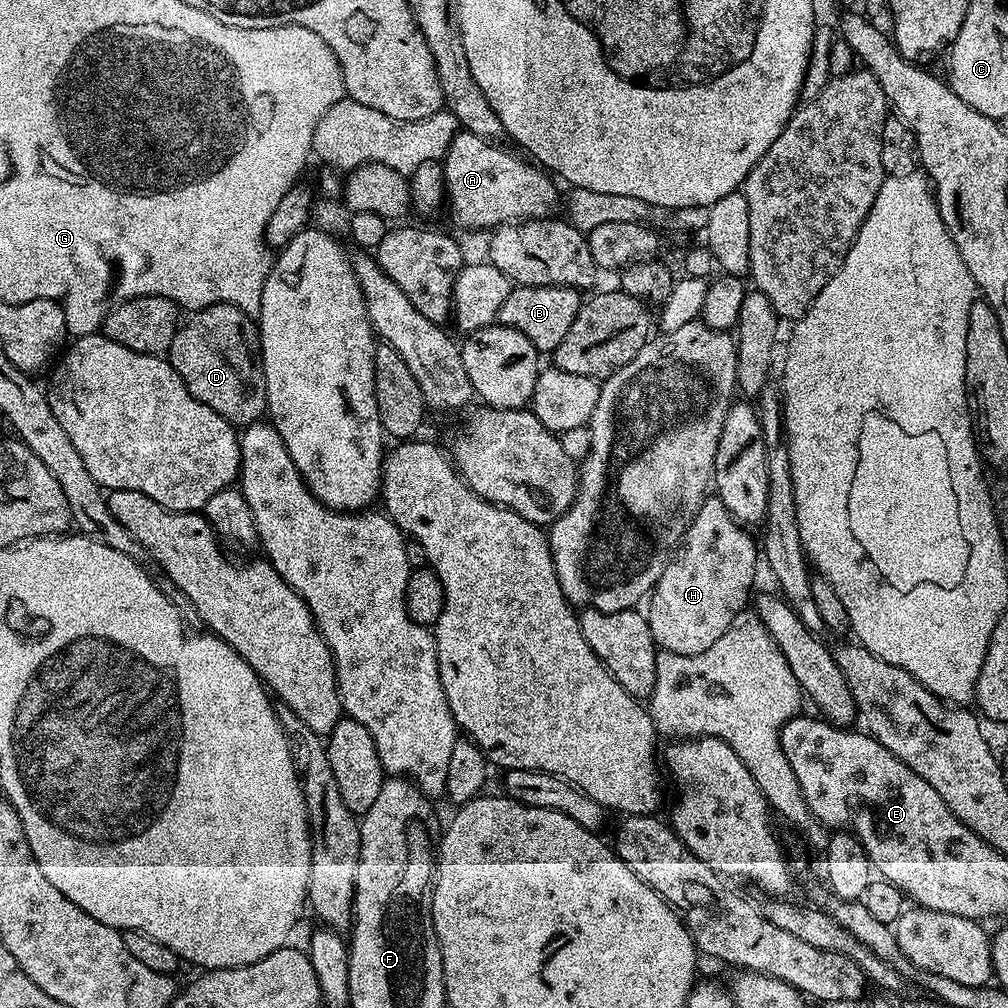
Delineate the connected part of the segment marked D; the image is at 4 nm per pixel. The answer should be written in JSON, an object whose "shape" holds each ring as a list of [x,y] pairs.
{"shape":[[[211,304],[191,313],[176,329],[166,358],[178,370],[186,390],[232,425],[247,426],[265,419],[268,395],[260,360],[260,329],[238,306]]]}

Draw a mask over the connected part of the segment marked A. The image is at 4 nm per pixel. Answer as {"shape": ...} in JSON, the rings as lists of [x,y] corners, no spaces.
{"shape":[[[463,130],[457,132],[450,142],[448,153],[442,161],[446,212],[452,215],[458,227],[495,230],[501,224],[543,220],[551,217],[555,213],[552,211],[558,208],[557,181],[545,169],[529,162],[523,155],[515,151],[507,152],[500,147],[504,146]]]}

